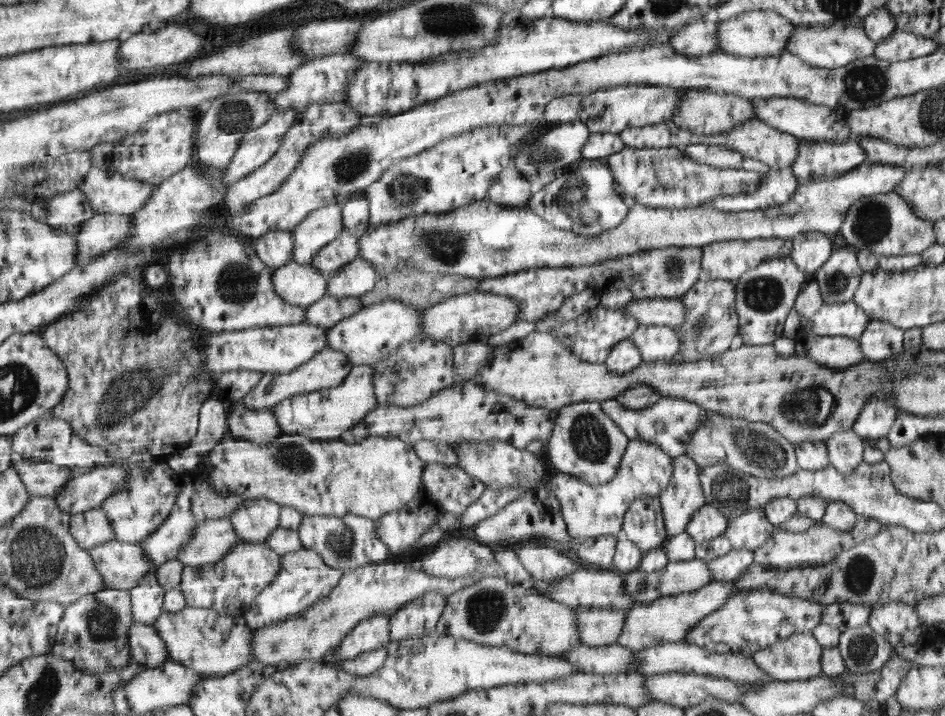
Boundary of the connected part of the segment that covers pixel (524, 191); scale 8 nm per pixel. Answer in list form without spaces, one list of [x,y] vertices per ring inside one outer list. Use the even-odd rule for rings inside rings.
[[[508,164],[497,178],[495,186],[488,191],[487,198],[497,205],[520,207],[528,204],[532,197],[531,186],[514,164]]]

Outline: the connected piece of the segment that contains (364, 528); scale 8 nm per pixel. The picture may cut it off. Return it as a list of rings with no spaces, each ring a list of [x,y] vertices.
[[[304,515],[296,531],[304,549],[315,550],[328,566],[344,572],[368,563],[384,561],[390,554],[388,546],[376,536],[375,522],[365,517]]]

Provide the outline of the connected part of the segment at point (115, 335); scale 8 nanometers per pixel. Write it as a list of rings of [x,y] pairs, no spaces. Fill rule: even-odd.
[[[141,274],[118,276],[110,284],[100,288],[98,292],[93,292],[93,294],[84,298],[70,313],[63,315],[58,321],[49,324],[40,331],[43,339],[47,341],[48,347],[56,352],[56,355],[66,364],[68,375],[71,378],[67,395],[64,396],[64,400],[60,404],[52,408],[49,417],[66,421],[68,425],[72,425],[74,433],[80,435],[88,444],[104,447],[108,451],[108,455],[116,459],[124,459],[128,463],[131,463],[133,459],[140,457],[143,453],[148,453],[150,456],[156,456],[157,459],[160,459],[164,456],[169,457],[171,454],[187,447],[199,432],[199,411],[202,410],[200,404],[204,403],[204,400],[192,400],[194,396],[190,396],[190,394],[208,394],[208,386],[204,386],[207,381],[197,378],[202,358],[202,348],[199,340],[202,339],[201,333],[204,332],[194,326],[179,326],[170,314],[163,316],[161,313],[157,313],[161,320],[150,324],[150,321],[147,320],[148,312],[141,304],[141,294],[143,294],[144,289],[145,283]]]

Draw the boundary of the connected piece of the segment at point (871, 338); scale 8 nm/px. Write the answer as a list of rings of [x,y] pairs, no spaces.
[[[870,320],[859,344],[865,360],[878,362],[896,356],[903,348],[904,330],[890,323]]]

